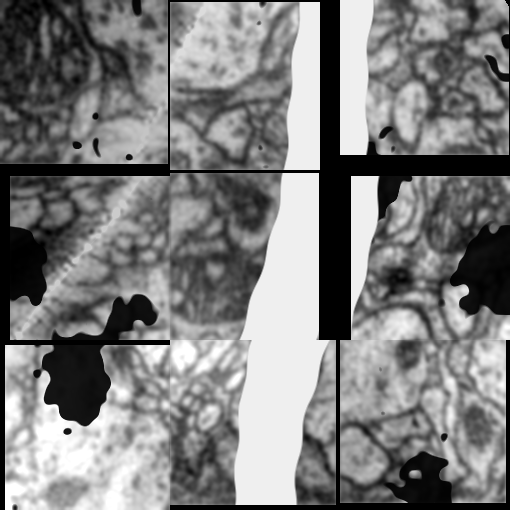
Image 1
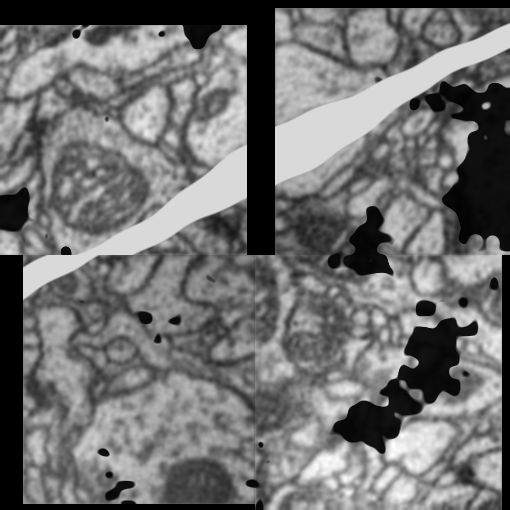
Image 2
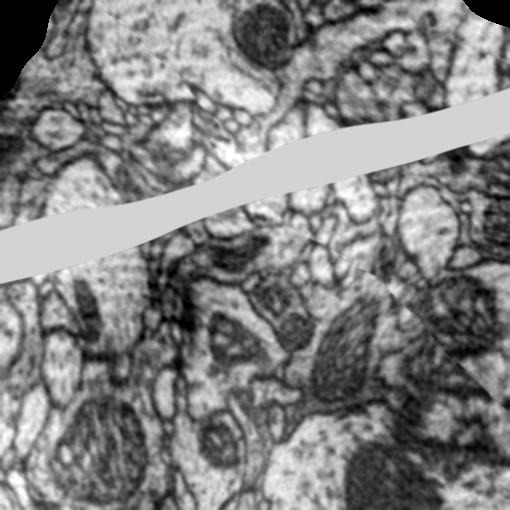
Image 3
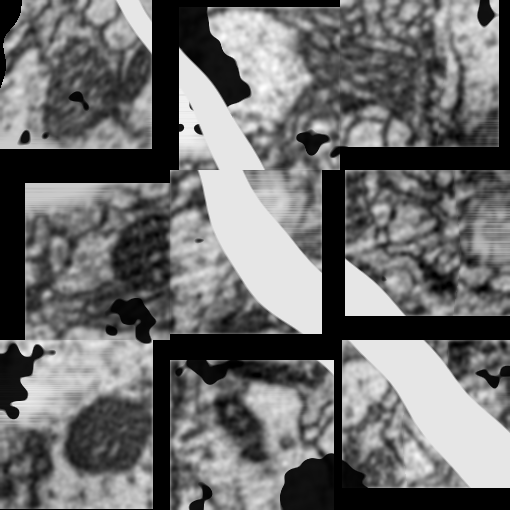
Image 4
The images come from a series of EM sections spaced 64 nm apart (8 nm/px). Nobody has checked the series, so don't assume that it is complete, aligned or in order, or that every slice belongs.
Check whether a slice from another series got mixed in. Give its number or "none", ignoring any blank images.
none

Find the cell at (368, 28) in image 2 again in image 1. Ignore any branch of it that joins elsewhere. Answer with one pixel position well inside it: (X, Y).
(354, 456)

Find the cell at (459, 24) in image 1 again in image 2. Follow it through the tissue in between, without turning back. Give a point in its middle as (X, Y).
(63, 381)

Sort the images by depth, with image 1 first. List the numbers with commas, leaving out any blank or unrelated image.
1, 2, 3, 4

